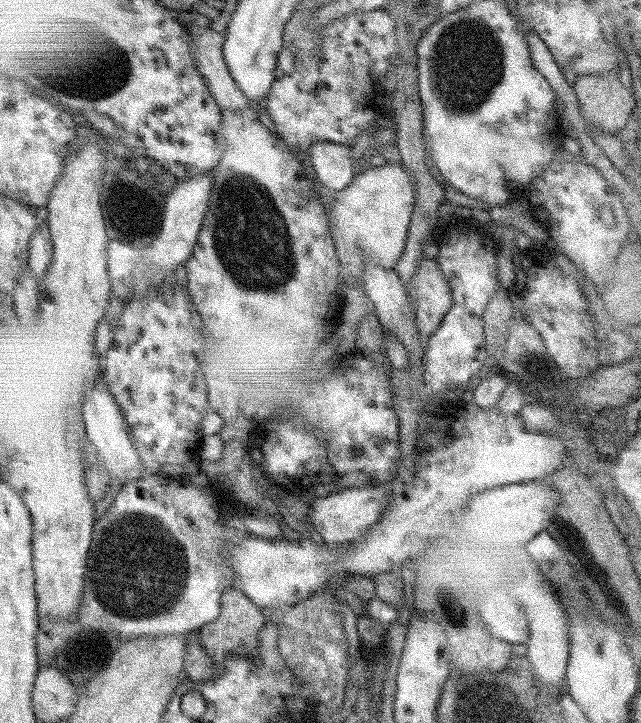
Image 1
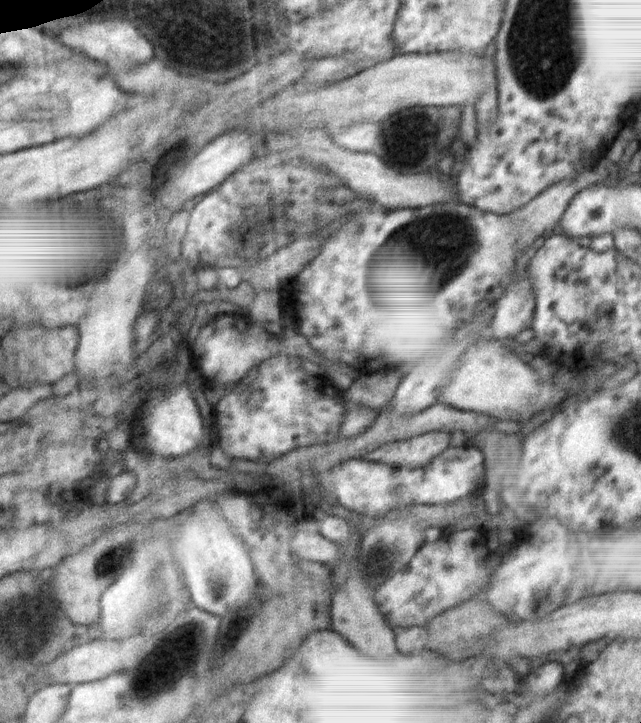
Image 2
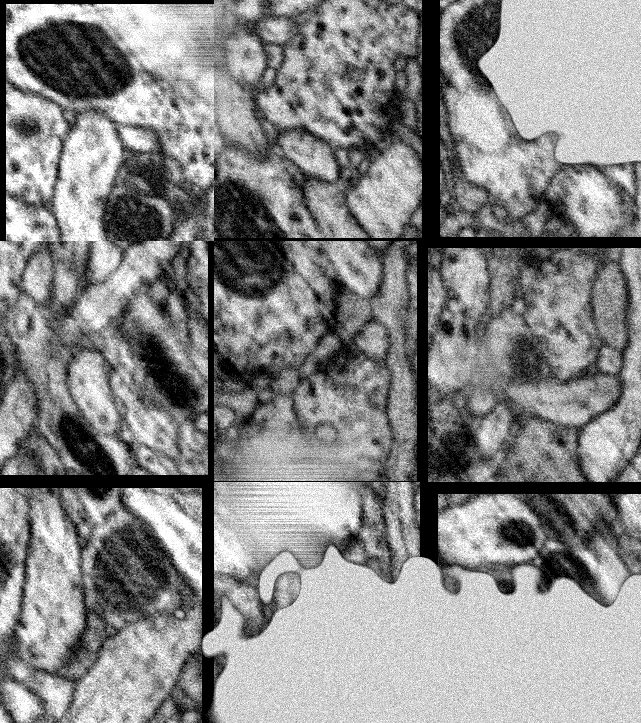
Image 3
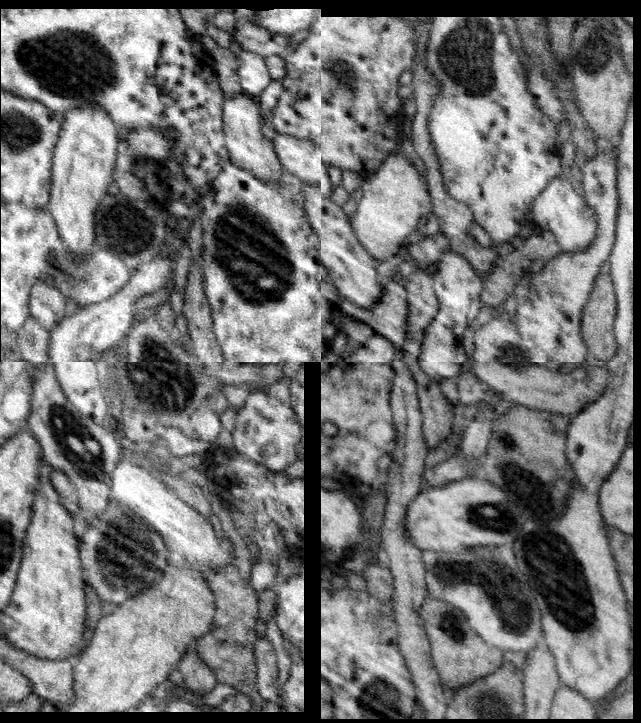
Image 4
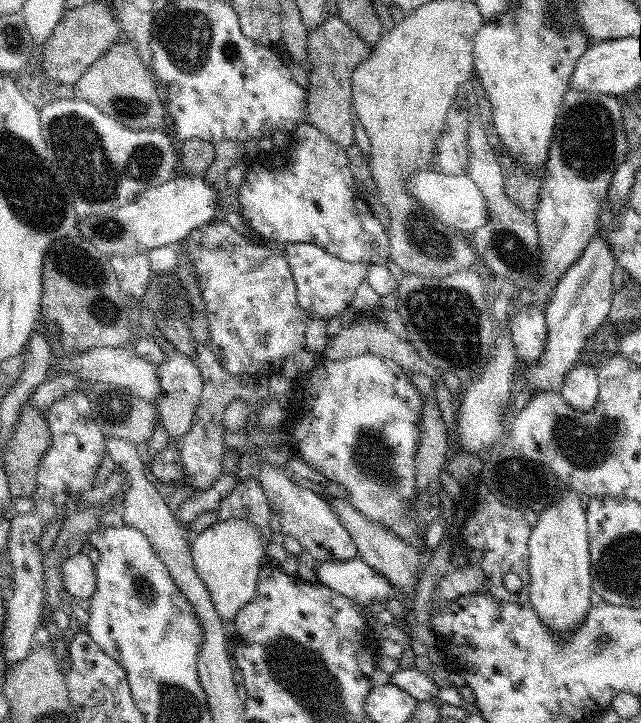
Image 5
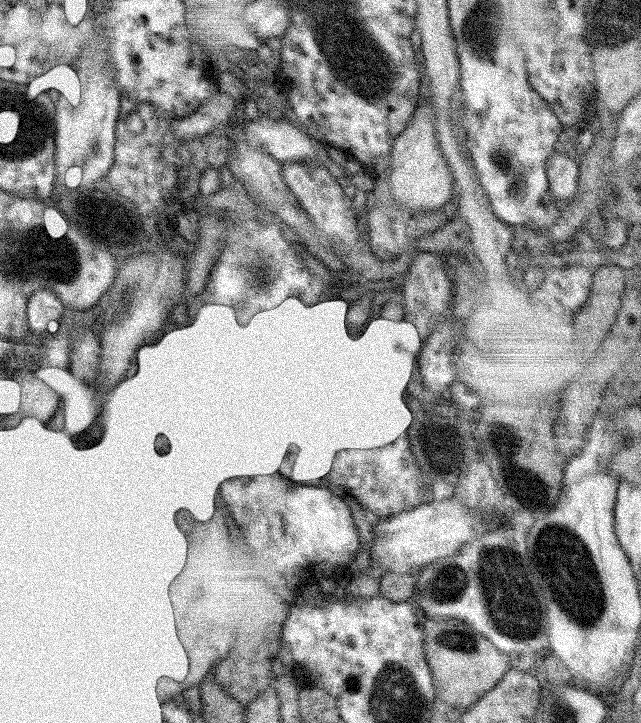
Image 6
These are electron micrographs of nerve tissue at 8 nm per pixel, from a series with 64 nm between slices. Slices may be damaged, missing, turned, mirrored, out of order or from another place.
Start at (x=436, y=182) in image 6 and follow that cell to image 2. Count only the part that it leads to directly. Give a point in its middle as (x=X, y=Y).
(x=487, y=379)

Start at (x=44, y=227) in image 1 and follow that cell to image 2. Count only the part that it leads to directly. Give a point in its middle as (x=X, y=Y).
(x=329, y=70)

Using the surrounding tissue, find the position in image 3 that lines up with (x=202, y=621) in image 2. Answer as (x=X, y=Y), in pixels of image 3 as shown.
(x=549, y=558)

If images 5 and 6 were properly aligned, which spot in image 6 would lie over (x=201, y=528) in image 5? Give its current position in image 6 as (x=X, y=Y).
(x=437, y=213)

